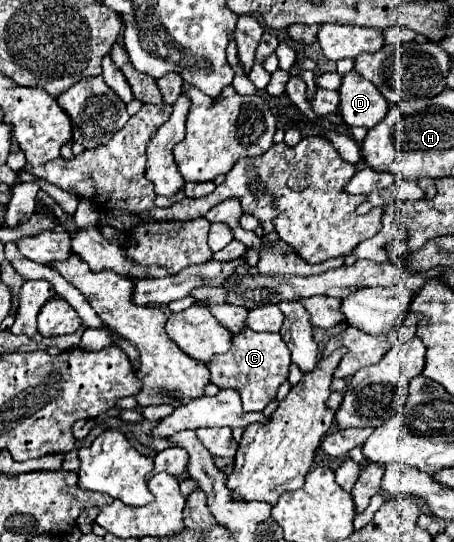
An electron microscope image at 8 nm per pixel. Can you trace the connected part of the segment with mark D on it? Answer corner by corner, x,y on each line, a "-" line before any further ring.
354,71
344,75
340,87
340,115
344,117
346,125
372,129
386,117
388,107
388,101
382,97
376,85

